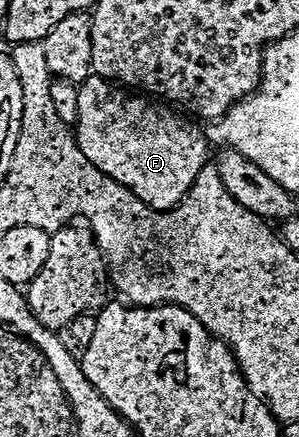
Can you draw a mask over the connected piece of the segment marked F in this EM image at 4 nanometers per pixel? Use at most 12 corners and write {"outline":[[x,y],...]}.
{"outline":[[103,77],[78,85],[82,154],[155,211],[208,163],[203,126]]}

